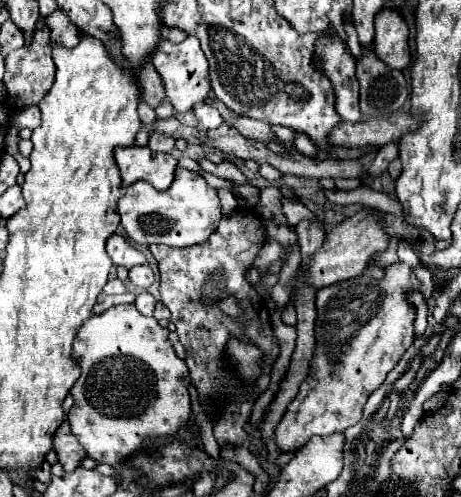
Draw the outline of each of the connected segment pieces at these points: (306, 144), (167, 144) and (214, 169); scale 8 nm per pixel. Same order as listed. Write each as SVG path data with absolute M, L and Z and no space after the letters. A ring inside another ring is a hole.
M299 133L297 135L297 139L295 139L295 147L297 147L297 151L299 153L303 153L303 155L307 155L309 159L313 157L317 157L317 147L311 143L311 139L307 139L307 135L303 135L303 133Z
M153 133L151 139L149 139L149 147L153 151L163 151L163 153L169 153L175 149L175 139L165 135L165 133Z
M201 159L199 161L199 167L207 173L213 173L213 175L219 175L223 179L229 179L229 181L235 181L237 185L247 185L249 179L243 175L243 171L231 163L231 161L221 161L221 163L211 163L207 159Z

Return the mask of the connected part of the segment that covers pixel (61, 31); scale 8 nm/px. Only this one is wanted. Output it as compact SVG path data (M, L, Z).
M55 11L53 15L45 17L45 23L51 29L51 41L61 43L65 47L75 47L79 43L79 29L67 19L67 15L63 11Z

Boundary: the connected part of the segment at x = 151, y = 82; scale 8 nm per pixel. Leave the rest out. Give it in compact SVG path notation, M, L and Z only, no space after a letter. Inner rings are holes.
M145 65L137 73L139 87L141 87L141 99L149 103L151 107L159 107L165 101L165 91L163 91L163 79L159 79L159 73L155 71L153 65Z

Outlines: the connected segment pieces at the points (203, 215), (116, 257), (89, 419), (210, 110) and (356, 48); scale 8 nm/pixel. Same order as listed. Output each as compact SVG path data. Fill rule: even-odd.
M177 169L175 181L167 191L157 191L147 181L129 185L127 189L123 189L117 211L121 215L121 227L137 245L163 243L171 247L189 247L203 243L221 221L221 203L217 191L211 189L199 173L189 169Z
M115 233L115 235L111 235L107 239L107 253L109 253L109 257L111 257L115 267L131 269L131 267L147 263L145 255L135 245L131 245L123 235L119 235L119 233Z
M115 305L101 315L91 315L81 327L73 343L75 359L81 365L81 377L71 393L75 403L67 415L73 435L79 439L89 457L97 463L123 463L145 439L159 435L173 435L177 427L189 421L189 385L187 365L177 357L167 339L169 329L163 329L157 319L141 315L135 305Z
M201 103L201 105L197 105L197 121L205 129L215 129L215 127L219 127L223 123L223 117L215 107L211 107L207 103Z
M347 21L347 35L349 35L349 39L347 39L347 45L349 45L349 51L351 51L351 55L355 57L355 59L361 59L361 55L363 55L363 49L361 49L361 43L359 43L359 39L357 39L357 31L355 31L355 27Z

